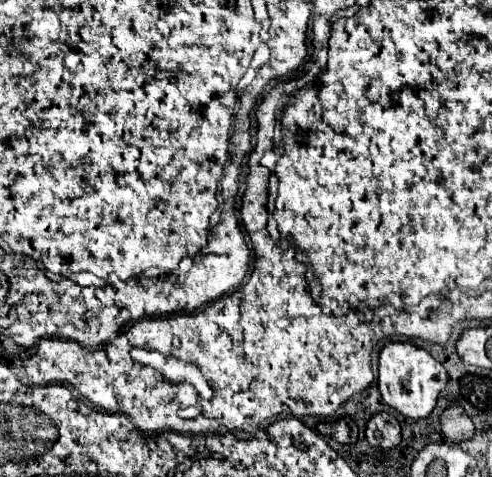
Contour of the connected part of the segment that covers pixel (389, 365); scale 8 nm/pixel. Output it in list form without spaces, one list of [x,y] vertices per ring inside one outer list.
[[[400,341],[386,343],[382,347],[378,359],[378,389],[382,393],[384,403],[394,411],[412,419],[428,417],[446,383],[448,383],[446,369],[428,351],[412,343],[400,343]]]

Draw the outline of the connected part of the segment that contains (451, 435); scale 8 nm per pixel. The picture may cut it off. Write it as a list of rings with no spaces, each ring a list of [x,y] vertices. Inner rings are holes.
[[[452,403],[450,407],[446,407],[440,415],[440,425],[442,425],[442,433],[444,437],[448,437],[454,443],[462,443],[472,439],[474,435],[474,425],[470,421],[470,417],[464,413],[464,409],[456,403]]]

